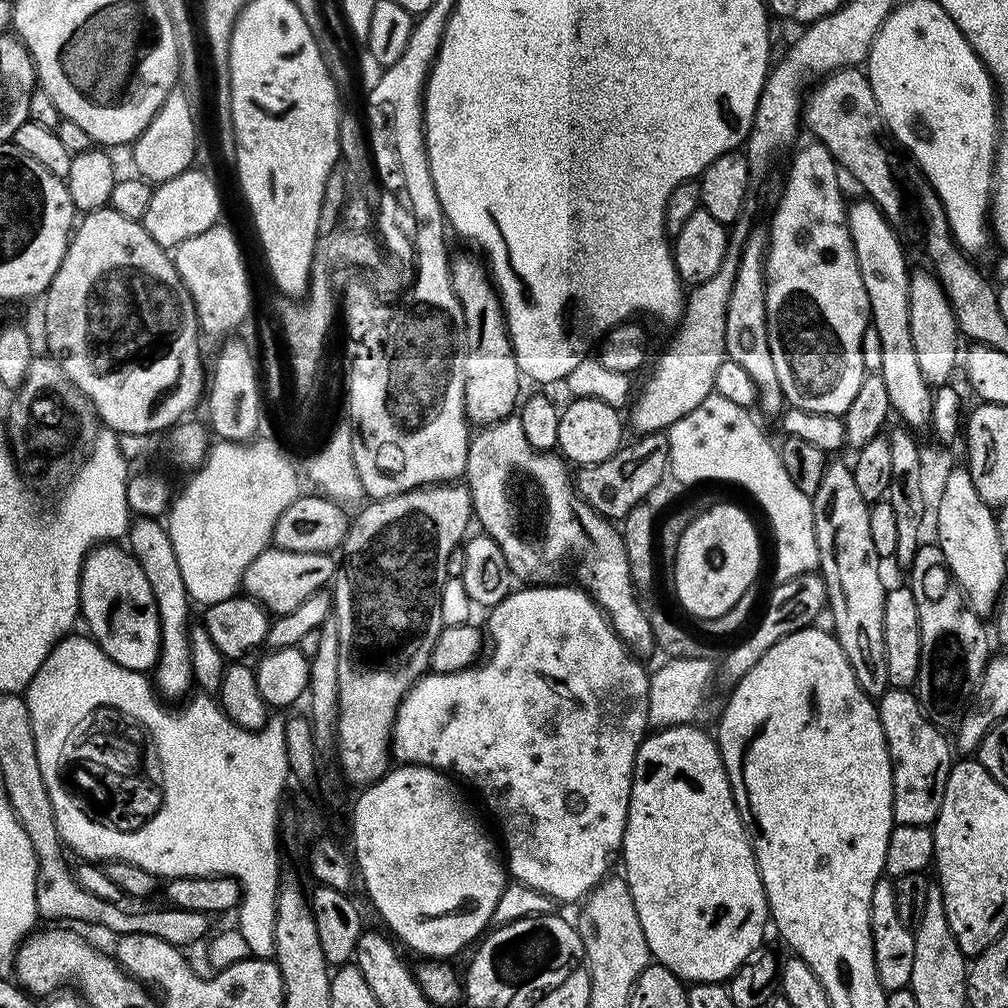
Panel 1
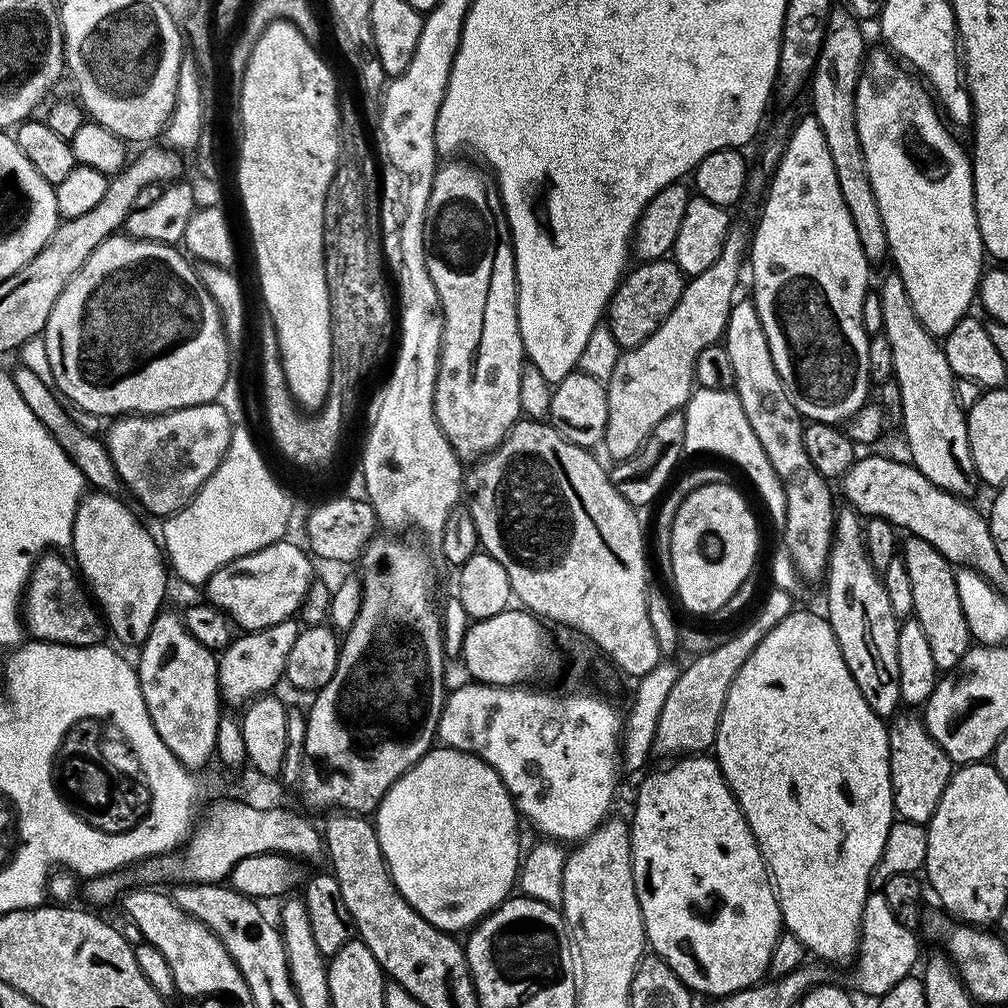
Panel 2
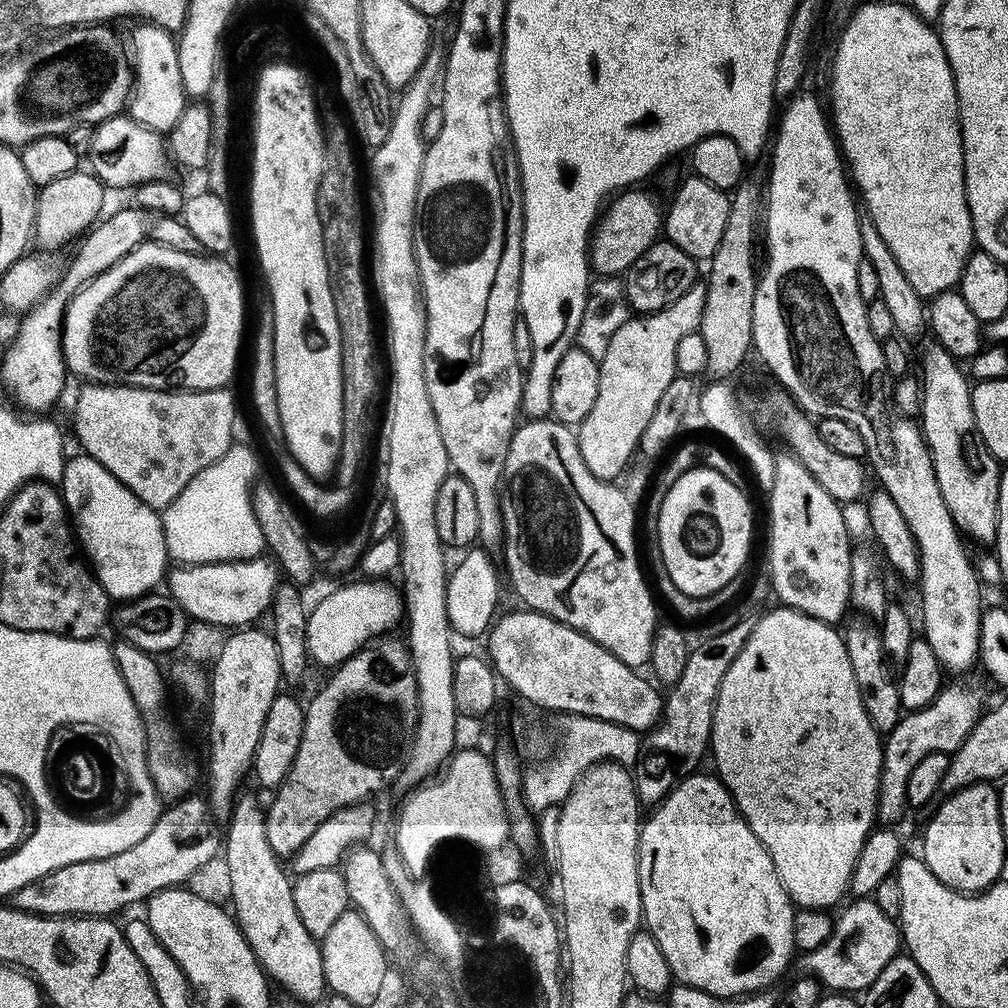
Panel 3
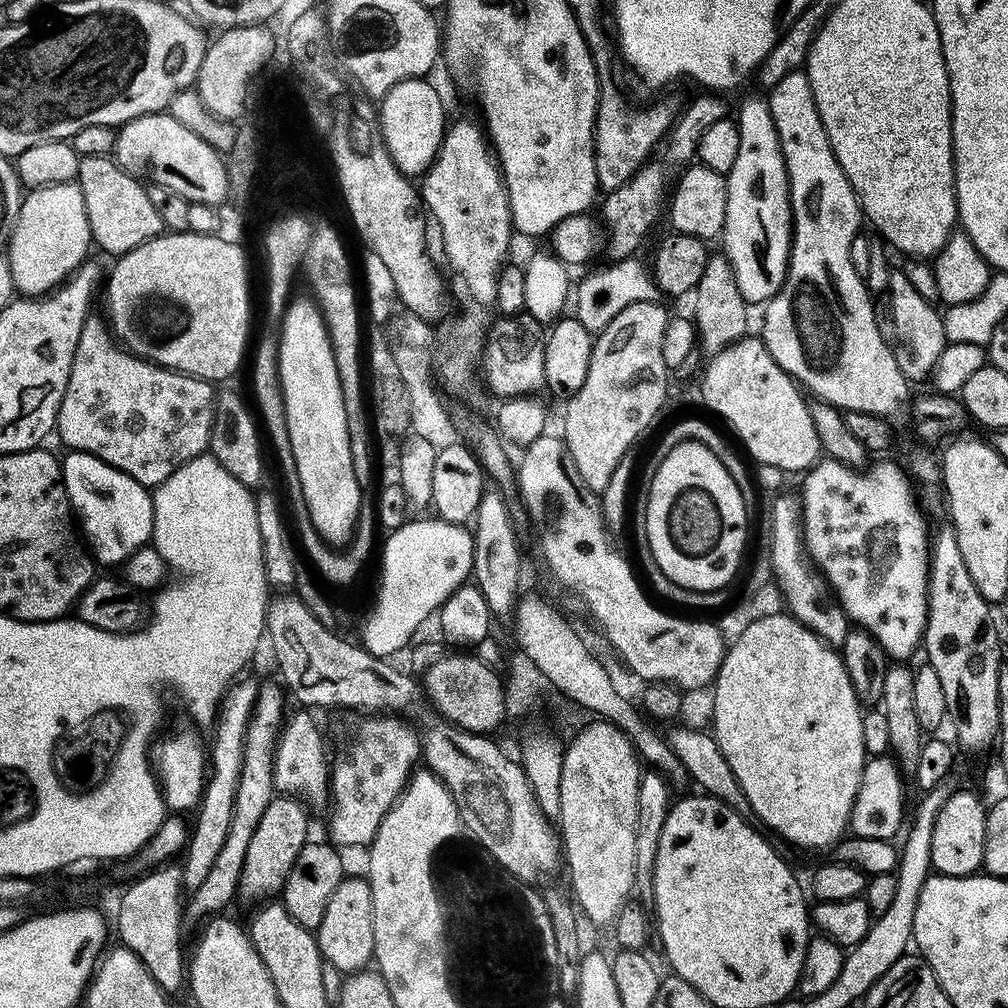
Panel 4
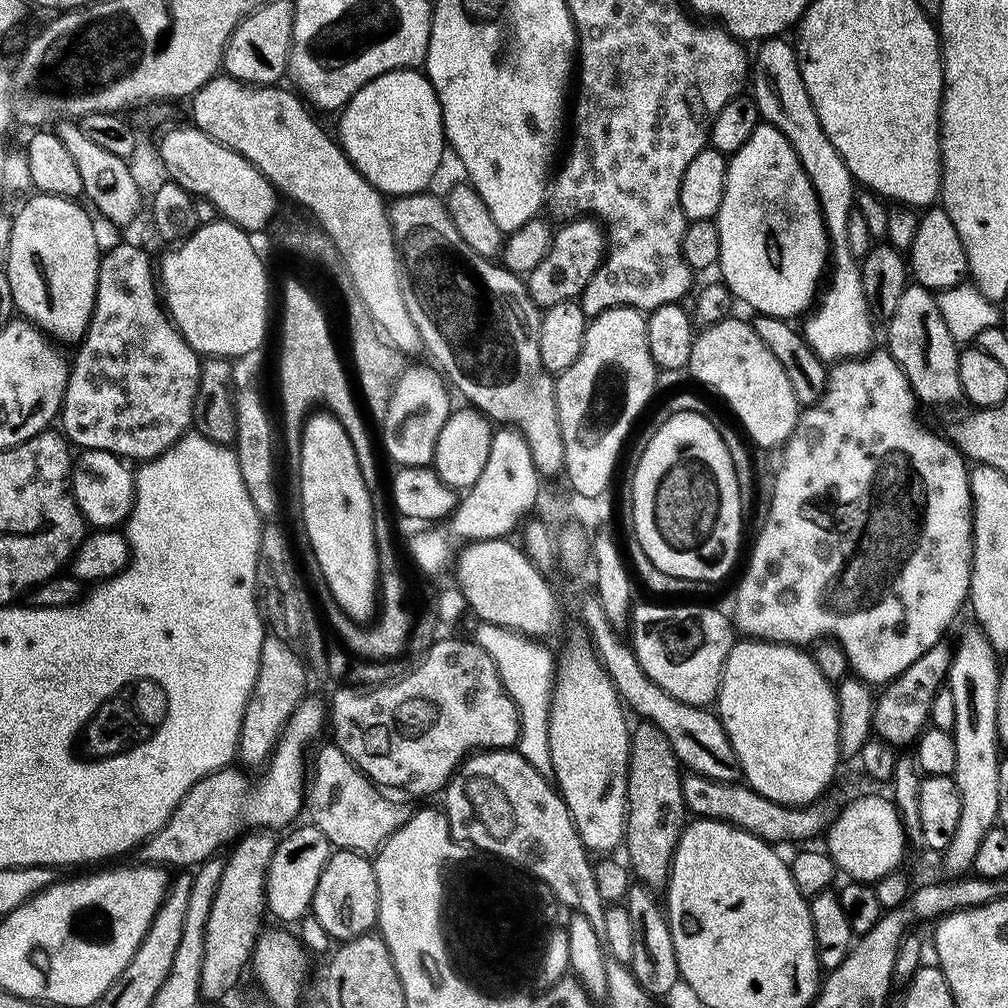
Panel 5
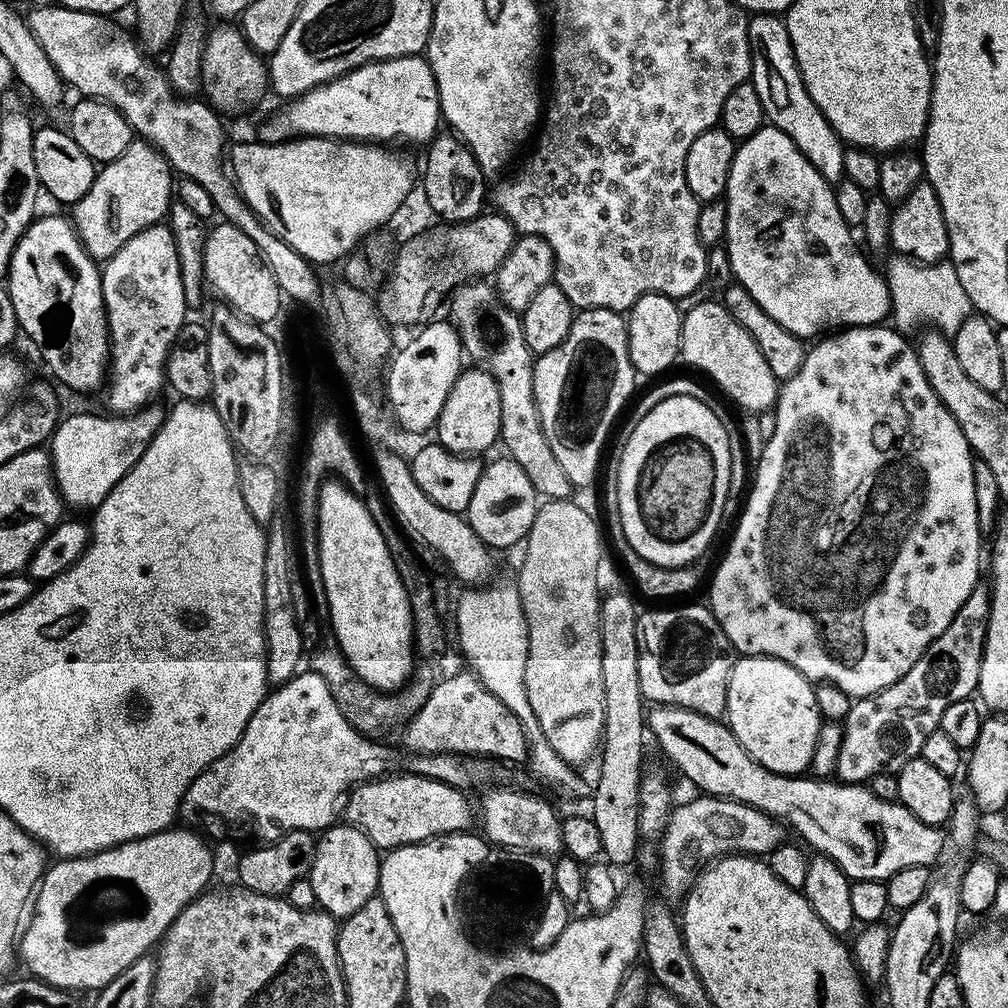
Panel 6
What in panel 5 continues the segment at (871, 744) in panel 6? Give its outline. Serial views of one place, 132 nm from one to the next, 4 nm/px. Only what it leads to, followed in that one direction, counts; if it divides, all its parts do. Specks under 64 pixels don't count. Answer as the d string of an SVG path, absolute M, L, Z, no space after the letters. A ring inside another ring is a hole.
M947 643L935 644L918 662L914 662L891 684L879 693L872 719L873 733L887 744L901 746L911 745L922 729L929 723L932 703L937 692L945 687L952 661L952 648Z

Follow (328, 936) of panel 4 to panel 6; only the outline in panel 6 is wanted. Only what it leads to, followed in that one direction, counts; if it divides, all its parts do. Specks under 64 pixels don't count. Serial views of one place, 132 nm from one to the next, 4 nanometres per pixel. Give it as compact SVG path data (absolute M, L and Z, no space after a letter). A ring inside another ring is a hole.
M336 822L331 828L323 829L316 842L312 871L306 877L307 883L312 883L312 892L316 895L317 902L320 903L317 905L340 922L350 914L354 914L358 906L370 902L377 895L380 887L381 859L381 853L372 845L370 838L366 838L366 834L362 834L362 830L358 830L354 825L347 822Z

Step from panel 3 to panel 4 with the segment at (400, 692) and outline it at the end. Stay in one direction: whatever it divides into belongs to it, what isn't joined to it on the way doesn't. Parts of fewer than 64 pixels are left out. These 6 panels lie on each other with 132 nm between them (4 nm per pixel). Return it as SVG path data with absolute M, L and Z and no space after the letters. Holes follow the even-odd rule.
M277 794L272 797L270 806L266 806L266 814L254 826L254 834L250 837L250 846L246 849L246 862L240 875L239 899L252 900L255 896L272 898L275 894L283 893L286 878L290 878L290 870L294 870L294 862L298 854L309 843L308 812L301 801Z

